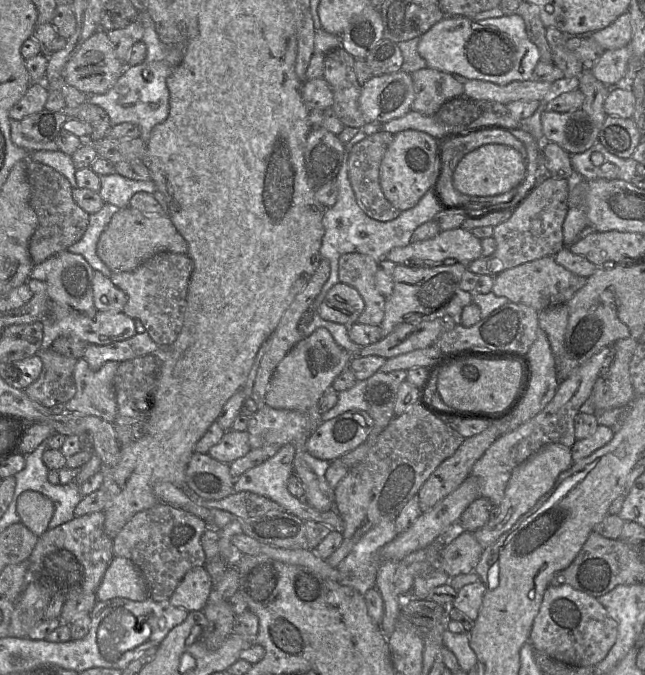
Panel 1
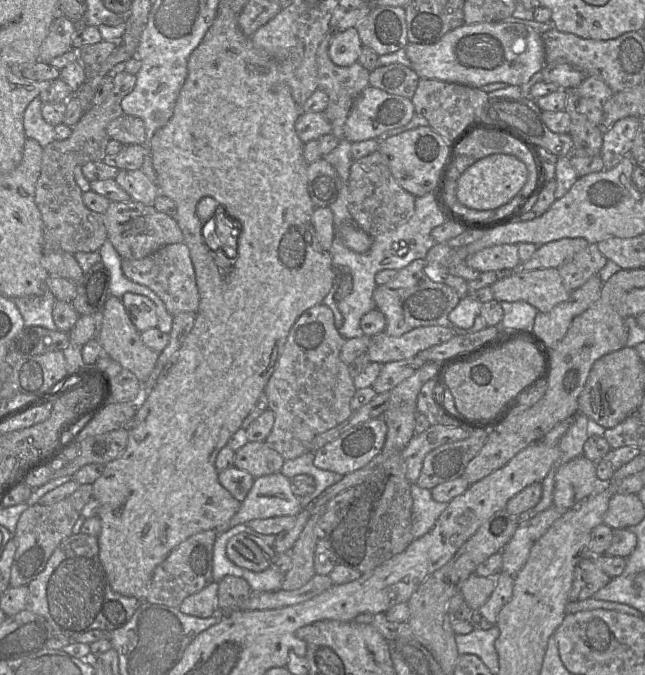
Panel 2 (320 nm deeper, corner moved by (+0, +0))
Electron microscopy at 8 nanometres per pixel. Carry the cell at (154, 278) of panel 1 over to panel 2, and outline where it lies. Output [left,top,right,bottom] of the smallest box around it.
[121,243,200,316]

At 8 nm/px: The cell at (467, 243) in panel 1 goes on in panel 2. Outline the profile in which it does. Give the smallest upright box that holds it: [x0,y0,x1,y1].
[466,244,520,272]

